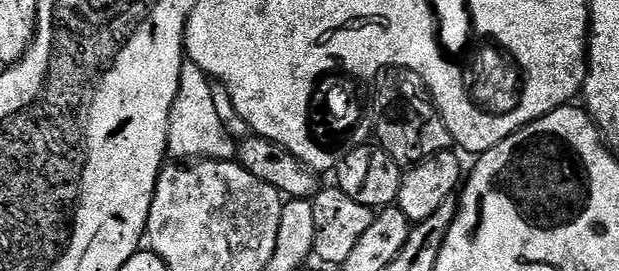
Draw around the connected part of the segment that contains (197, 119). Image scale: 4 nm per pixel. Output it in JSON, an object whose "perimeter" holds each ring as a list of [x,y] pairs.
{"perimeter":[[[186,61],[180,71],[179,94],[172,106],[168,124],[168,155],[175,160],[233,160],[238,143],[229,135],[216,113],[211,95],[212,81],[201,67]]]}

